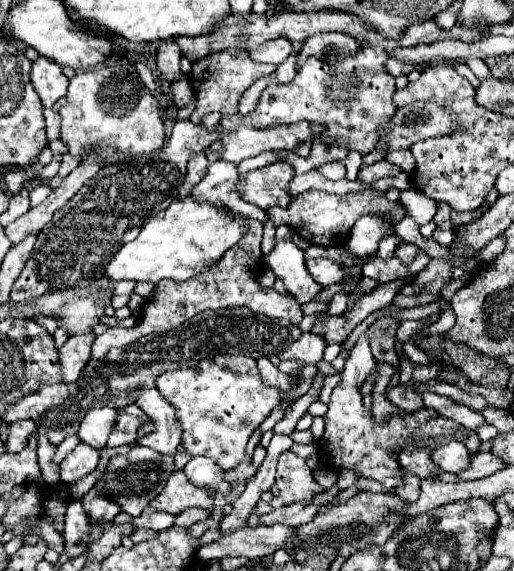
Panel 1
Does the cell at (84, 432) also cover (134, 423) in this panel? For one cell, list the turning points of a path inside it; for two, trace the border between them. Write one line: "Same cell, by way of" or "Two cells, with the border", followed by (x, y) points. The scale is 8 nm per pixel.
Two cells, with the border (107, 447), (108, 439), (110, 438), (110, 435), (112, 434), (112, 431), (114, 430), (114, 427), (117, 423), (118, 413)

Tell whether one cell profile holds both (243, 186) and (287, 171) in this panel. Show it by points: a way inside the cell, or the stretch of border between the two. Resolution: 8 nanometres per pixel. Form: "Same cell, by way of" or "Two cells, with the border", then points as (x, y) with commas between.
Same cell, by way of (266, 186)

